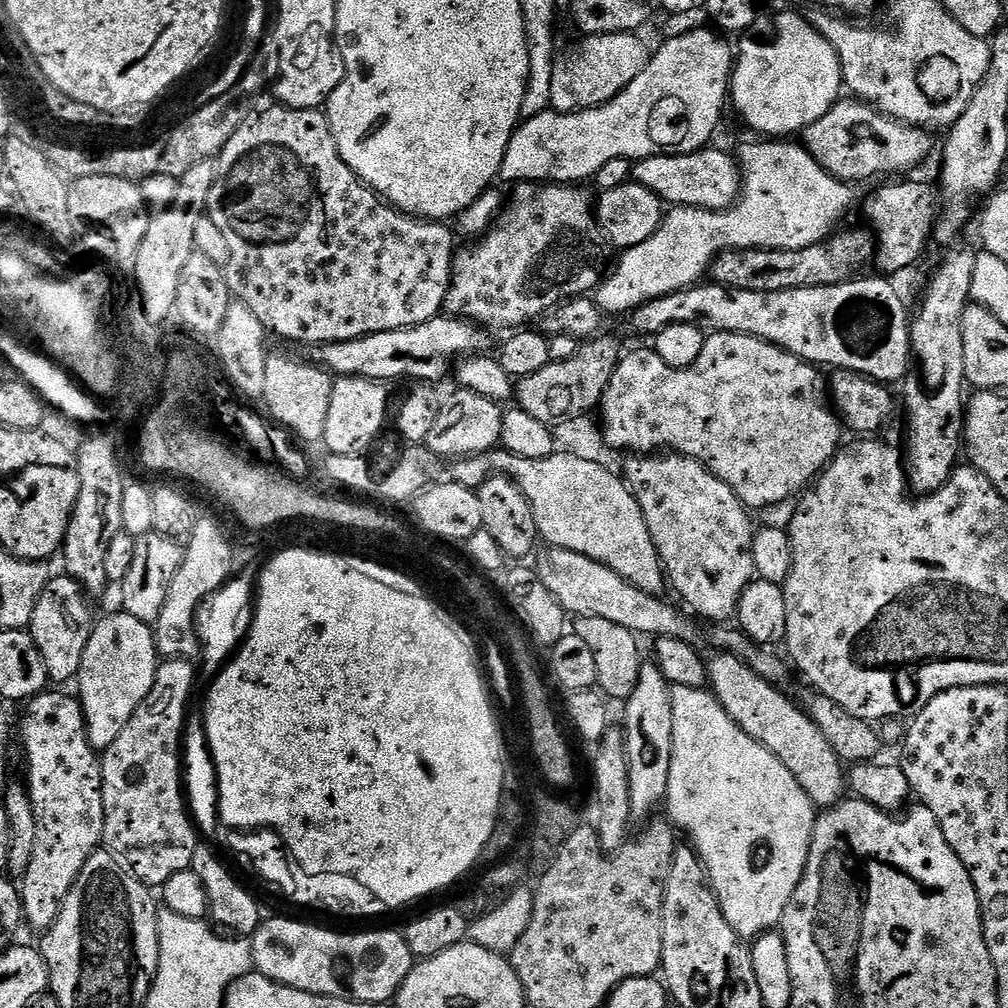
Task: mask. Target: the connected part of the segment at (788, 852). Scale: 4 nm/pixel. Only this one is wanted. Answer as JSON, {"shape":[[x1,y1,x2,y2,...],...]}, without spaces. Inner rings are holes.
{"shape":[[672,685,672,713,674,750,666,797,667,819,688,835,687,843,700,855,708,882,732,929,741,938,771,933,804,877,818,809,806,790,798,786,794,774,766,746,741,730,711,691]]}

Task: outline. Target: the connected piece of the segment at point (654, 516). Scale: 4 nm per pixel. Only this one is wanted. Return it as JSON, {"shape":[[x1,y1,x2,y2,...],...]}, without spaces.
{"shape":[[632,454,627,457,622,476,629,485,637,486,634,495,642,506,650,538,660,555,667,579,676,592,708,622,728,622,740,611,740,599,756,576,752,557,754,527,749,509,735,494,703,464,679,454]]}

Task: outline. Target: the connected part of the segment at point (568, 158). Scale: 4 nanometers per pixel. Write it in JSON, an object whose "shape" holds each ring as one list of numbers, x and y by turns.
{"shape":[[711,27,708,28,696,28,693,32,684,32,681,36,666,41,657,52,655,49,651,53,648,64,636,75,634,82,630,82,630,86,626,86,614,99,606,104,599,104,596,108,582,108,579,112,549,110,525,119,512,135,512,141,506,150,504,161,500,167,499,179,501,181,512,180,511,182,555,182,575,185,577,182,591,181,598,174,598,170,602,170,602,166,606,166,606,162,614,162,615,160,635,162,644,160,648,156,681,156,691,152,701,152,704,148,709,147,713,143,712,135,715,134,716,127,720,124,720,115,724,112,724,99,727,101,730,96,730,77,734,72,734,48,733,45,731,48,724,41,727,39,719,31,713,30]]}

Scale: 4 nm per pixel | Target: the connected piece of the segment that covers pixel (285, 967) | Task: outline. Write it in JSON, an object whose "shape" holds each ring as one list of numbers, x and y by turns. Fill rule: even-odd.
{"shape":[[265,919,252,933,252,963,255,971,279,984,297,988,319,996,333,996,339,1000,356,1000,362,1006,384,1004,395,997,396,991,406,982,414,967,414,957,403,935,397,932,356,932,351,936,347,930,333,930,318,924]]}

